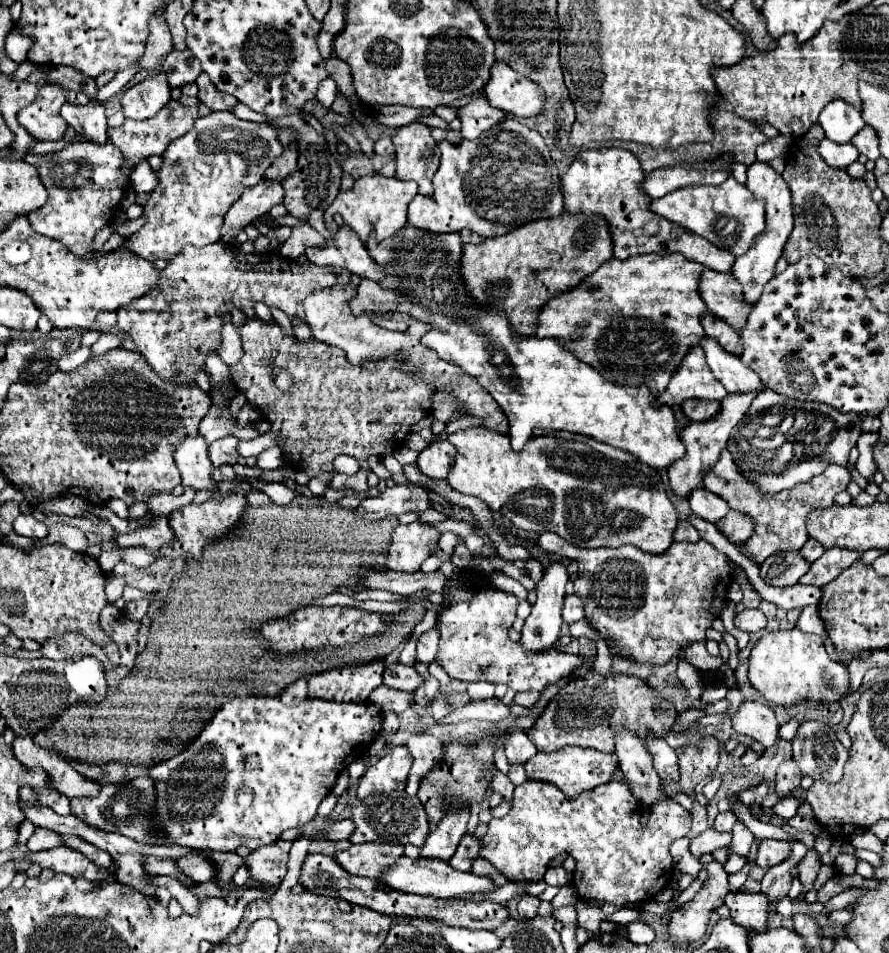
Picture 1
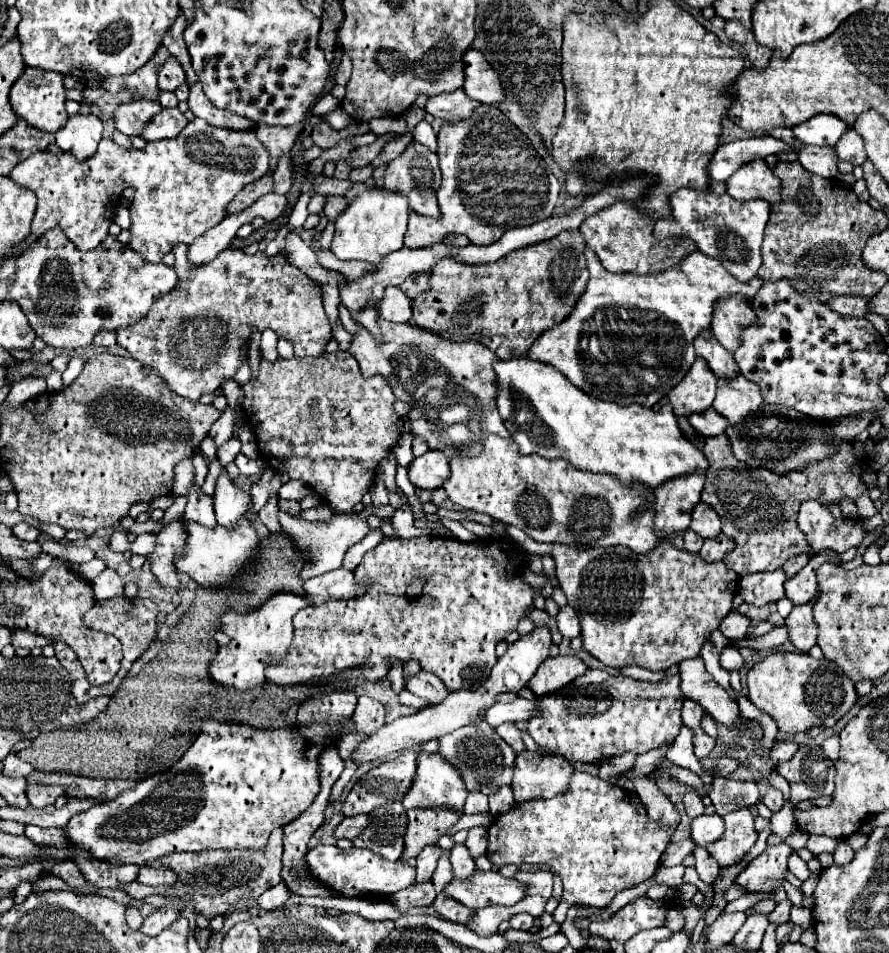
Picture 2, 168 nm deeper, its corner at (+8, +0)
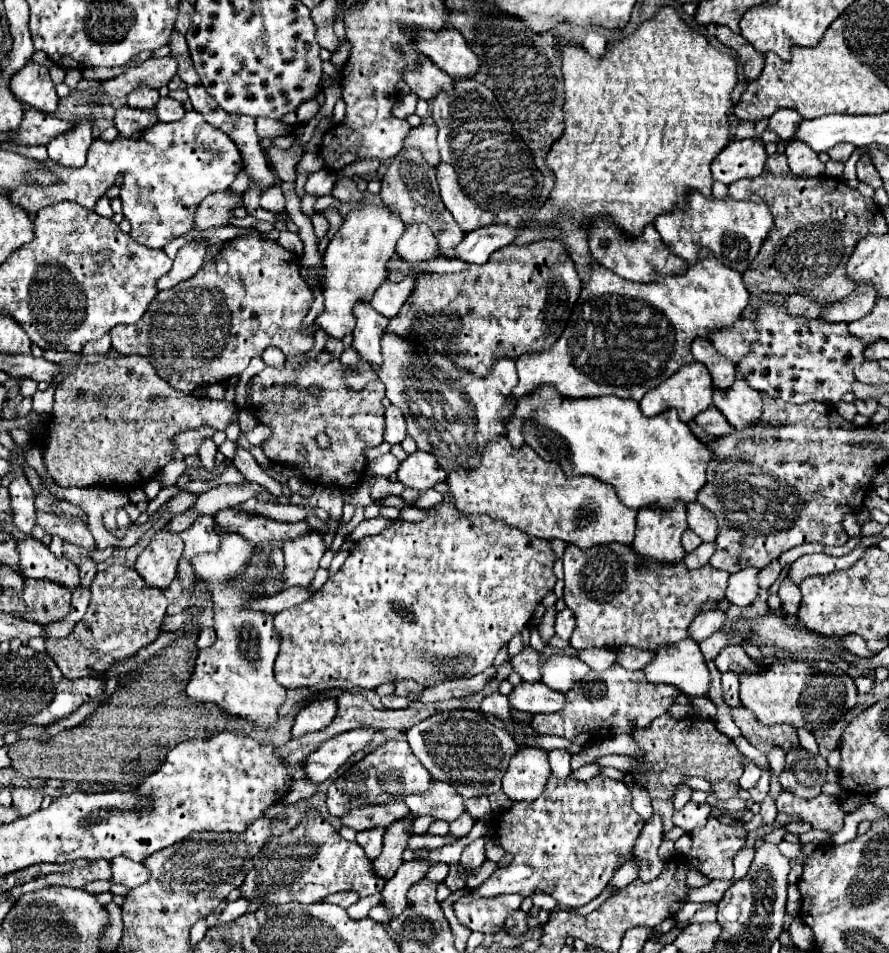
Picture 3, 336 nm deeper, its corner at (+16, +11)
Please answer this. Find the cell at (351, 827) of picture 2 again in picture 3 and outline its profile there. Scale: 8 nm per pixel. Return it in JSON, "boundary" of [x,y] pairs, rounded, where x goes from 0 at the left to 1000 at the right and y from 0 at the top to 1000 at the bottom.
{"boundary":[[[445,839],[443,844],[398,848],[382,860],[387,867],[394,867],[400,873],[405,873],[405,871],[416,871],[416,869],[436,869],[441,863],[459,858],[459,856],[461,856],[461,850],[454,844],[454,839]]]}

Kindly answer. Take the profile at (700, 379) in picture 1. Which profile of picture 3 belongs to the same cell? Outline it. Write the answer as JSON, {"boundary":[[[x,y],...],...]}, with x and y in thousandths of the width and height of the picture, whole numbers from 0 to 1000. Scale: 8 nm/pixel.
{"boundary":[[[776,382],[774,386],[765,386],[756,399],[747,399],[747,403],[738,405],[733,411],[729,411],[720,420],[720,430],[724,437],[740,437],[754,428],[760,428],[767,443],[776,443],[783,439],[783,434],[792,432],[801,424],[801,399],[796,395],[796,388],[792,382]]]}

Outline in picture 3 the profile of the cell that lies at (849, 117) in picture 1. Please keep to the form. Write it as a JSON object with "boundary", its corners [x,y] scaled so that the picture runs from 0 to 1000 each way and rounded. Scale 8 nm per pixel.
{"boundary":[[[875,115],[875,118],[871,118],[871,122],[866,124],[864,136],[871,139],[871,141],[873,141],[875,145],[880,145],[880,147],[891,147],[902,126],[904,126],[904,124],[902,124],[898,118]]]}

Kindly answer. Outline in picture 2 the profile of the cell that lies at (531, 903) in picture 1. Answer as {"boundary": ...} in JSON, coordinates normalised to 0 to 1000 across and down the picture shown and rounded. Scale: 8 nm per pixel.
{"boundary":[[[580,958],[574,962],[574,973],[576,975],[587,975],[587,977],[596,977],[601,969],[601,962],[594,958]]]}

